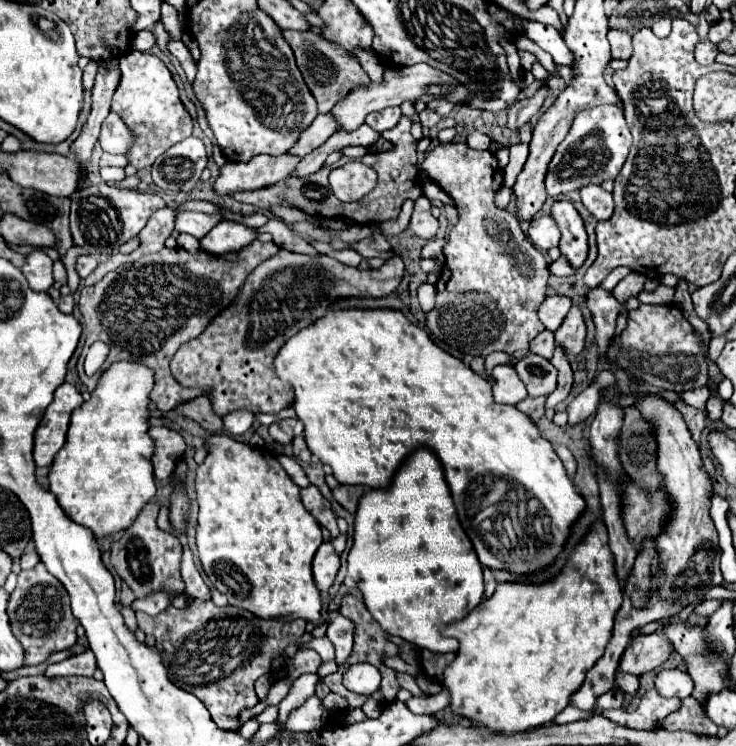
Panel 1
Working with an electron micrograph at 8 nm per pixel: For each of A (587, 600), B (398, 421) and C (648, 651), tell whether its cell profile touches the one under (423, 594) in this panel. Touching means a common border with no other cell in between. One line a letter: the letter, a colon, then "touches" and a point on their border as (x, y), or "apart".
A: touches (456, 620)
B: touches (448, 488)
C: apart

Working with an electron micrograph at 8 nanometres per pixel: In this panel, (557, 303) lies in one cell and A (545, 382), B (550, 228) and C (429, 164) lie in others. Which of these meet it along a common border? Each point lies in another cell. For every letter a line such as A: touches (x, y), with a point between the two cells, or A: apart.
A: apart
B: apart
C: touches (537, 312)

